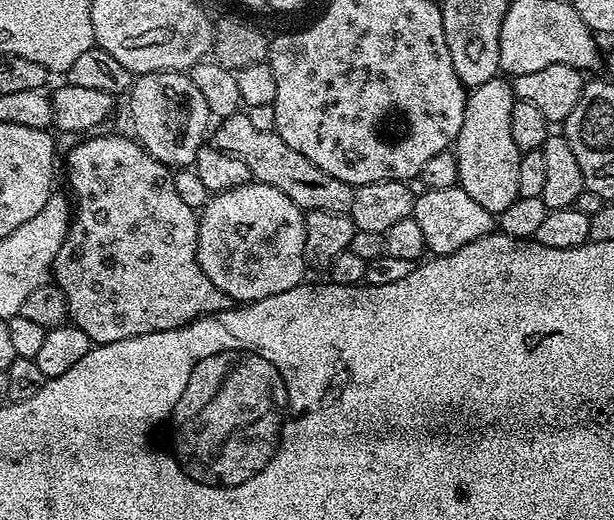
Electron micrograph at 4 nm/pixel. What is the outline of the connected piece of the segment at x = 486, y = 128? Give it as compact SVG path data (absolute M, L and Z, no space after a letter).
M497 76L485 84L474 87L467 96L465 120L461 120L461 132L457 132L455 137L453 149L459 173L457 184L465 192L469 192L469 196L473 196L473 200L477 200L477 204L481 204L481 208L485 208L492 216L505 212L505 208L509 208L509 204L513 204L513 200L520 197L517 183L521 169L521 152L517 144L513 144L513 131L509 128L515 101L517 101L515 91L506 77Z

